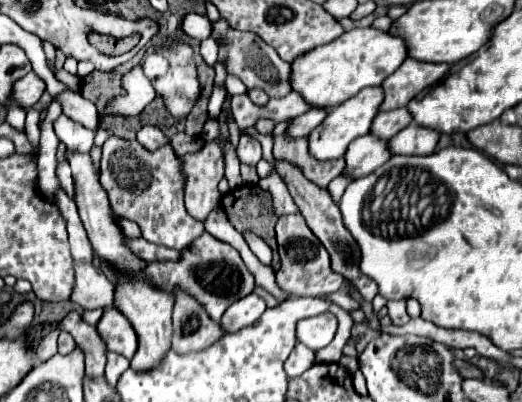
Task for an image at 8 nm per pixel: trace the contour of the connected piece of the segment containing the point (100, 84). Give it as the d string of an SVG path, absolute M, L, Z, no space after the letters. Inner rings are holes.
M140 52L134 60L126 62L124 66L118 66L118 68L116 68L114 72L110 72L110 74L94 72L92 76L84 78L84 80L82 80L82 90L80 90L82 96L84 96L86 100L94 102L96 108L102 112L104 106L106 106L106 102L108 102L110 98L122 96L122 92L126 92L126 90L122 88L122 76L124 76L126 72L130 72L130 70L140 62L140 58L142 58L142 52Z

